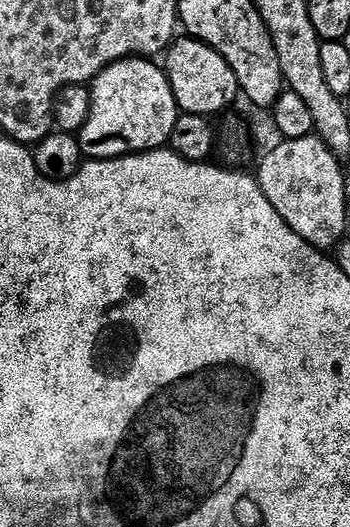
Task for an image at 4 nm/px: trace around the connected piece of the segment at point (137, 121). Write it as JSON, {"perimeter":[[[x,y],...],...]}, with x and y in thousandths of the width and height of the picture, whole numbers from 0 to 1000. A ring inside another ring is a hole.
{"perimeter":[[[420,108],[314,120],[257,159],[260,205],[220,262],[251,304],[334,302],[403,287],[474,281],[517,216],[474,133]]]}

